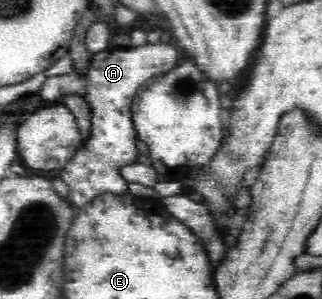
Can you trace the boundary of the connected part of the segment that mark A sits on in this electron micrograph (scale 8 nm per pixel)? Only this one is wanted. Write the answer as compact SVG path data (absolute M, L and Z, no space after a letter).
M148 44L142 48L126 50L109 49L93 53L92 61L84 78L77 74L46 77L36 95L46 104L58 103L62 93L74 91L87 100L92 108L90 142L79 146L66 166L60 168L55 176L68 186L68 202L79 208L92 200L98 193L110 191L126 193L128 182L118 176L116 167L138 163L138 136L131 119L130 96L134 96L142 86L158 76L168 74L180 64L179 52L172 44Z

